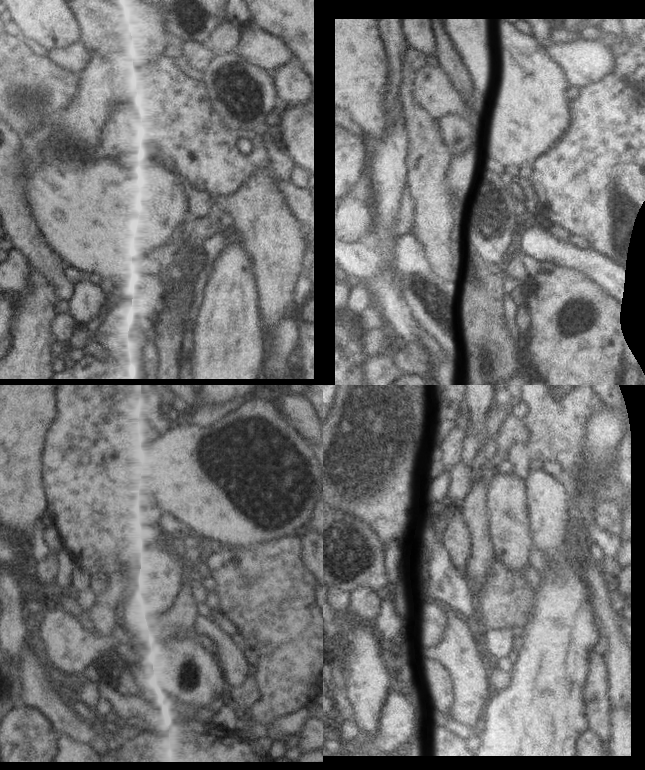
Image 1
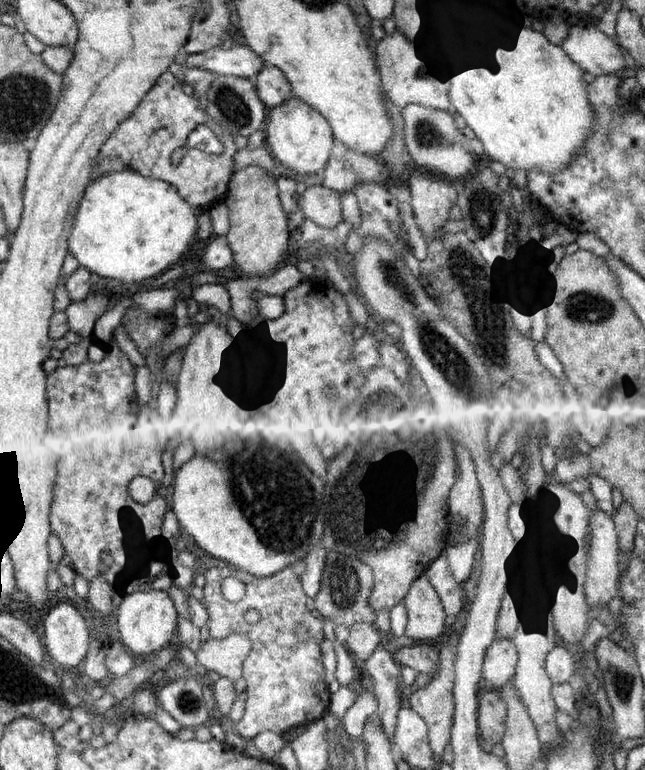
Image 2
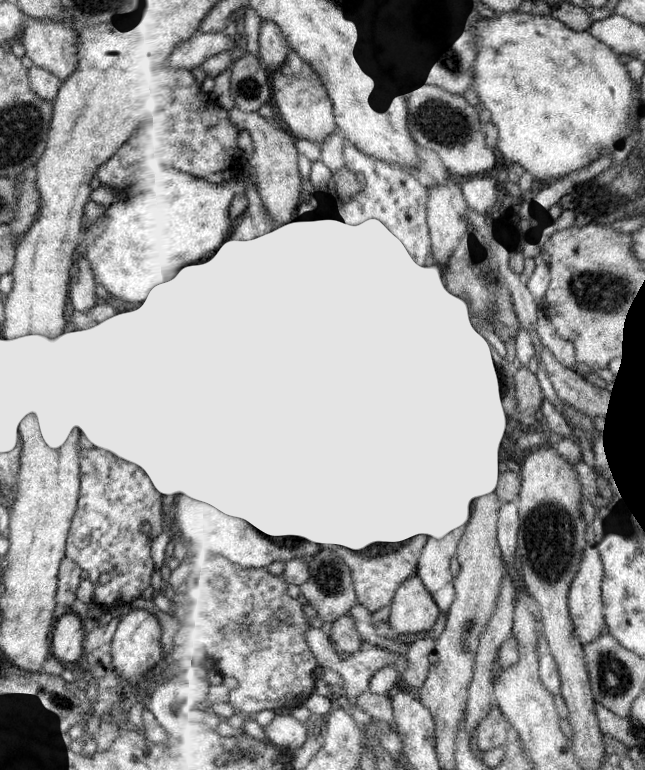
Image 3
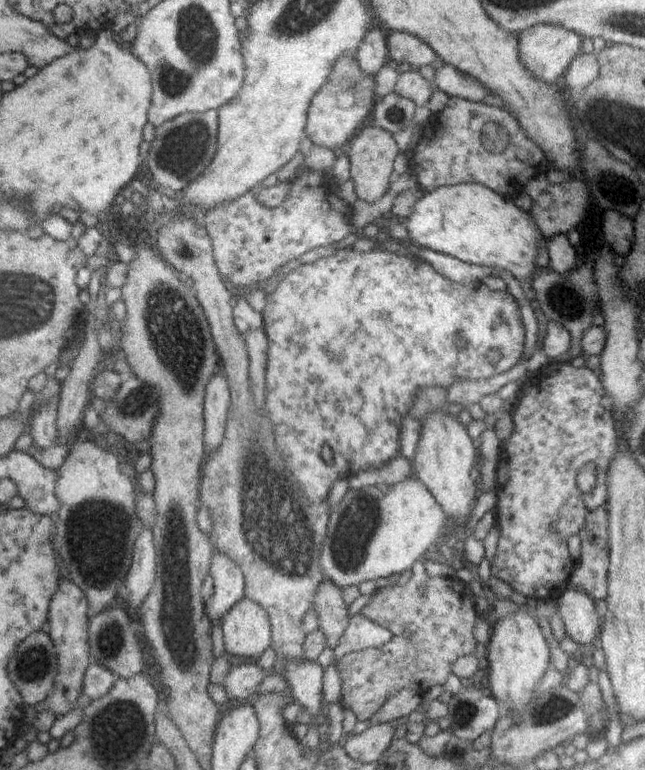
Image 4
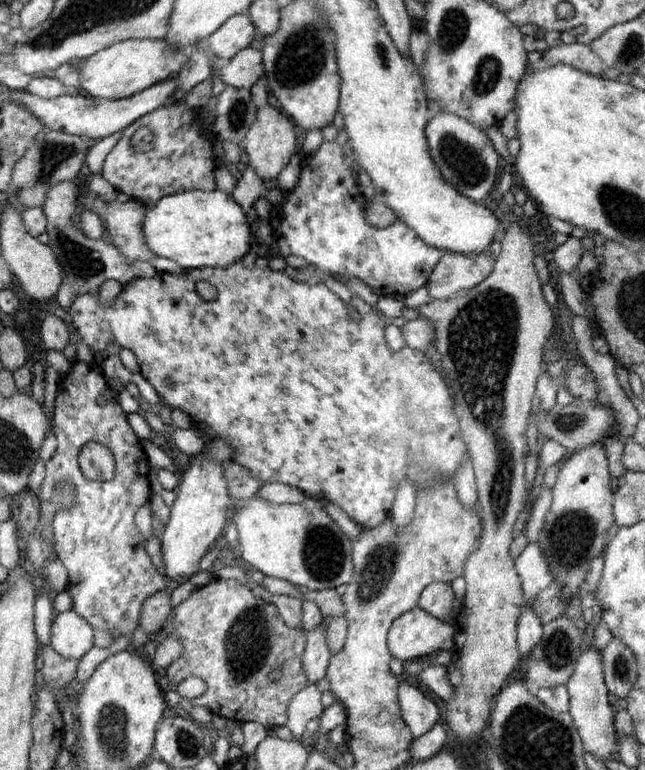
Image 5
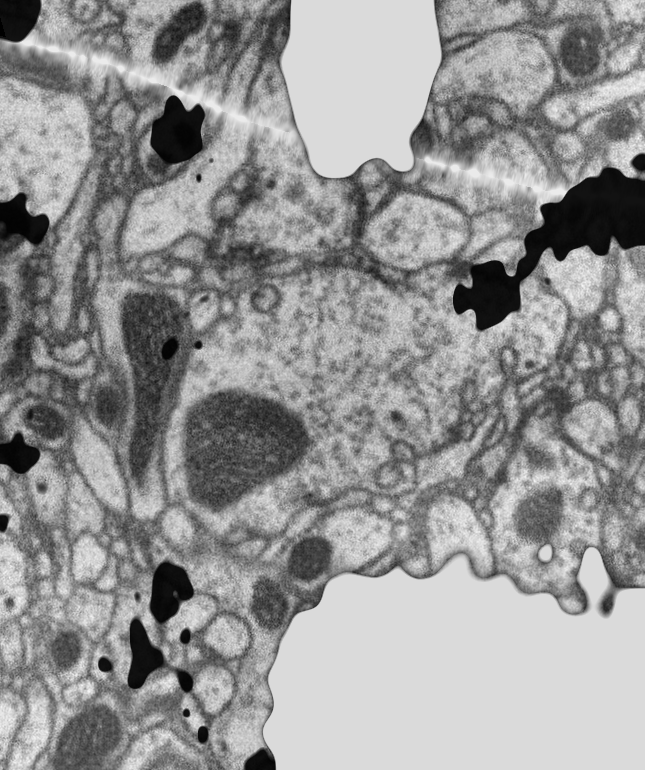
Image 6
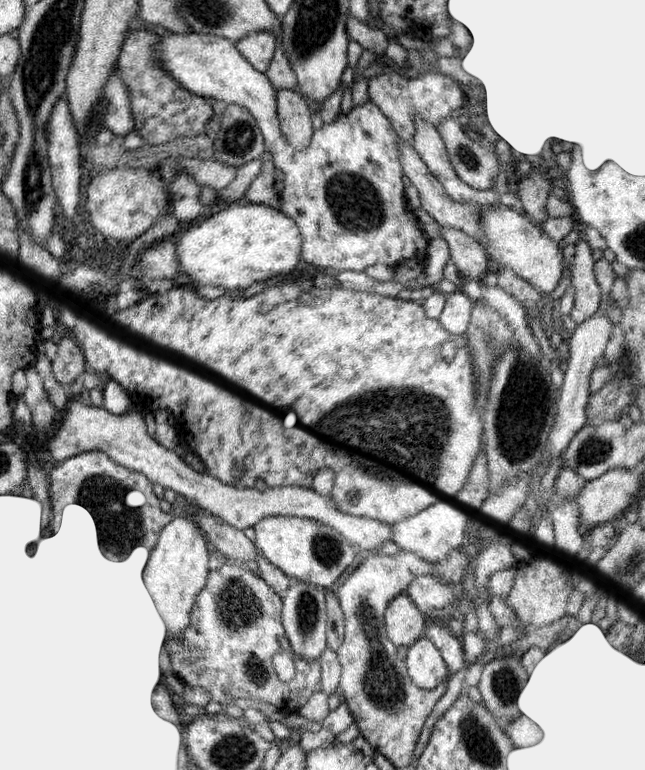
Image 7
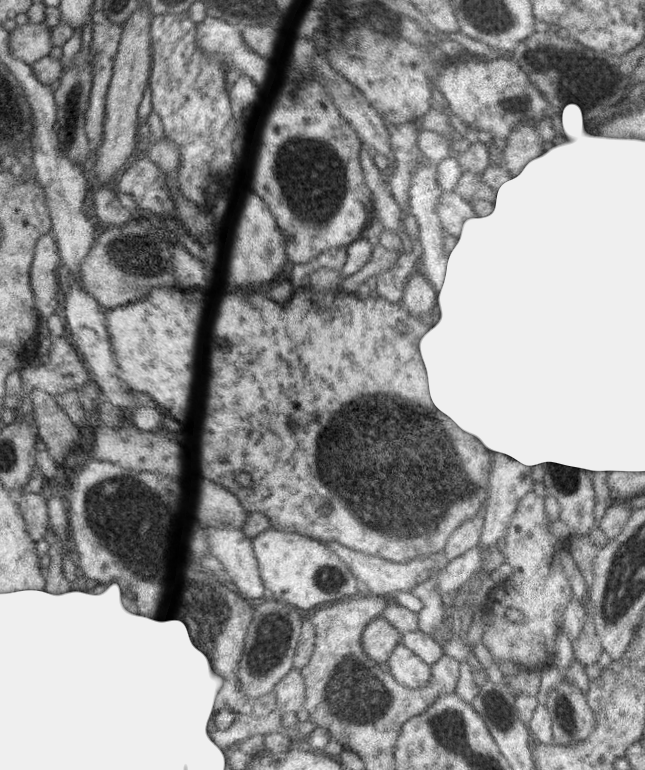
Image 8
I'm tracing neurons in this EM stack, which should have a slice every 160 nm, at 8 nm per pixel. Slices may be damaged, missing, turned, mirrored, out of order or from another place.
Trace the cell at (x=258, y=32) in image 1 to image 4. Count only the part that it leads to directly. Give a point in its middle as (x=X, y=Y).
(x=451, y=82)

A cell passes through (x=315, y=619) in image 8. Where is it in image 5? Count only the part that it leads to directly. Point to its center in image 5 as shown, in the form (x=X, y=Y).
(x=391, y=570)

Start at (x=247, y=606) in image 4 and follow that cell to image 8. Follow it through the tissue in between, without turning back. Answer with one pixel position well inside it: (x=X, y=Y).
(x=380, y=637)

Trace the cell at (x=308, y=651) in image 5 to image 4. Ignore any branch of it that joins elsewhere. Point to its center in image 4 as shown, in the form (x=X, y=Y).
(x=332, y=618)

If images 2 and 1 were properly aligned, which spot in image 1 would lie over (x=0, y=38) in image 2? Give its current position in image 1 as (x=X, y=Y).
(x=2, y=41)

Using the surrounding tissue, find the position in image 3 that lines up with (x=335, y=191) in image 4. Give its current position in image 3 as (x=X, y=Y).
(x=311, y=179)

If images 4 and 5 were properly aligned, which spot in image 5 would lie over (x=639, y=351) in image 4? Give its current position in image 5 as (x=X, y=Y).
(x=14, y=334)

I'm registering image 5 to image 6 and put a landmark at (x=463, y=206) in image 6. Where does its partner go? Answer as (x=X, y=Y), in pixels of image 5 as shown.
(x=167, y=206)

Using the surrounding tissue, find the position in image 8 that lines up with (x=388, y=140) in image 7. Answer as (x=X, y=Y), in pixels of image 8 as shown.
(x=361, y=117)

